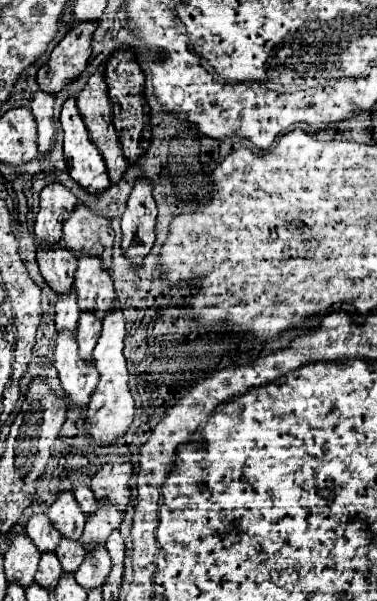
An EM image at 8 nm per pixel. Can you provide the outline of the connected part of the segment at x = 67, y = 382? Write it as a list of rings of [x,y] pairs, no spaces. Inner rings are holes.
[[[69,329],[61,331],[57,337],[55,367],[59,371],[61,385],[69,395],[69,401],[77,407],[85,407],[99,381],[99,373],[95,361],[85,365],[85,361],[77,357],[77,335],[69,333]]]

